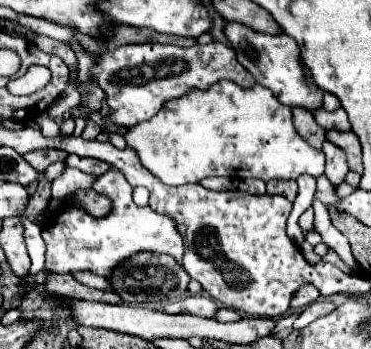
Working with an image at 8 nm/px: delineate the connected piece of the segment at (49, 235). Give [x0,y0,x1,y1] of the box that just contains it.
[42,169,184,277]

